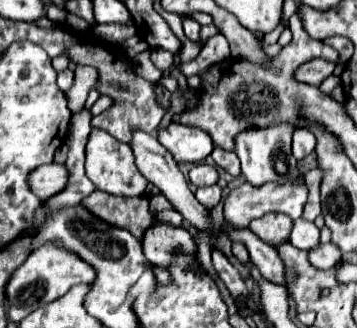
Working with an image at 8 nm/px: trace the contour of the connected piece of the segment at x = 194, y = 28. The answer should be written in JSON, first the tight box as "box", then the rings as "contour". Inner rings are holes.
{"box":[184,19,200,43],"contour":[[[184,19],[184,35],[186,39],[200,43],[200,25],[194,19]]]}

